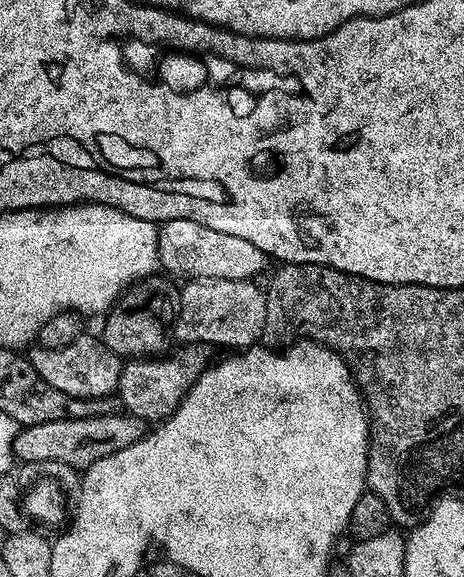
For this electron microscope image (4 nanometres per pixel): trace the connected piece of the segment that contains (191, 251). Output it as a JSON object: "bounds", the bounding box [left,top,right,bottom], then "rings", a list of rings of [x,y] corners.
{"bounds":[158,220,270,281],"rings":[[[166,220],[159,225],[158,258],[160,268],[169,277],[184,276],[185,281],[202,279],[251,281],[259,272],[267,273],[268,264],[270,265],[269,256],[258,250],[258,246],[250,246],[250,242],[234,238],[234,234],[221,234],[218,230],[210,230],[210,226],[198,226],[198,222],[189,220]]]}

